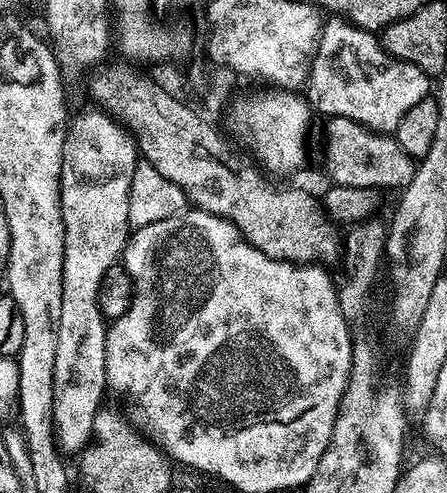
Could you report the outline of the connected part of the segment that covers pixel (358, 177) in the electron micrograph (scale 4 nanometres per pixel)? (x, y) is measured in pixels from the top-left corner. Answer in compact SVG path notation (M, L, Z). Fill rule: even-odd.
M330 118L325 130L325 166L332 181L351 188L376 188L382 192L404 188L415 176L417 162L403 150L396 137L369 130L346 118Z

